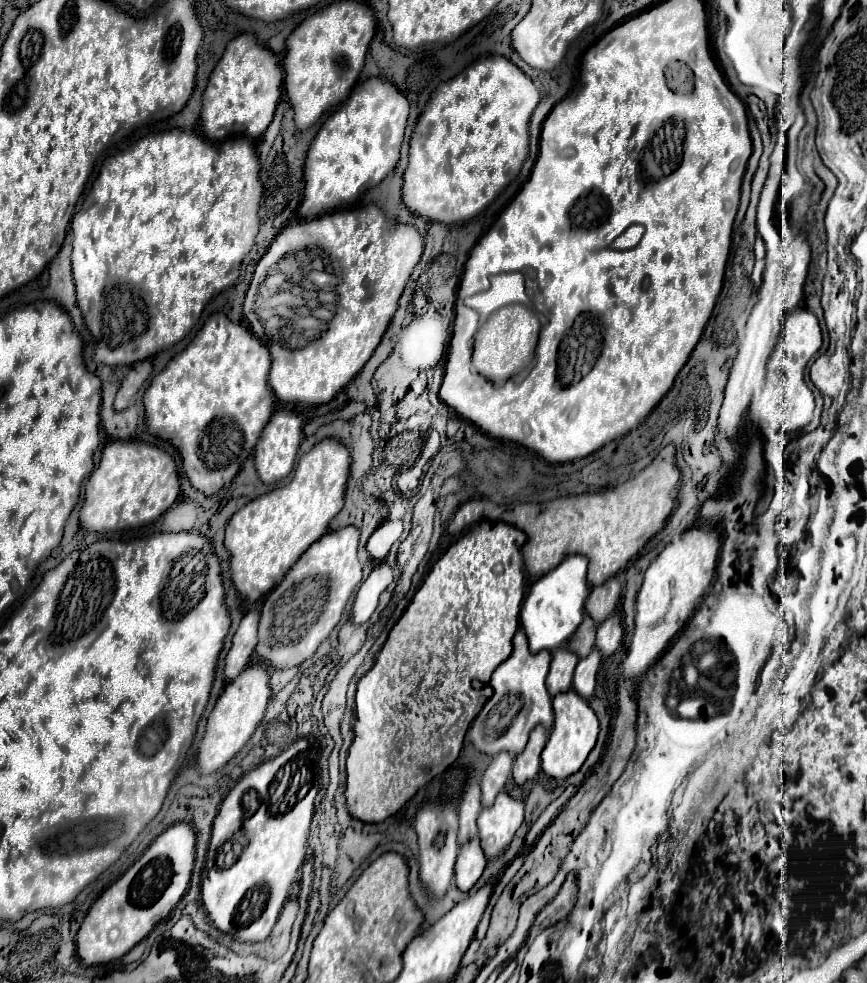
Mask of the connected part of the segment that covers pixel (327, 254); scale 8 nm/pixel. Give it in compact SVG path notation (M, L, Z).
M375 204L289 224L259 260L243 300L251 332L271 352L269 386L273 394L281 402L325 404L347 386L379 346L421 254L423 238L417 228L389 220Z

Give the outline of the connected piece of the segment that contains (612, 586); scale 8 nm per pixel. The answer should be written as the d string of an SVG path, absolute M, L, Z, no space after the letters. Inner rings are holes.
M609 578L605 584L591 588L585 610L597 624L601 624L617 608L619 598L621 598L621 584L619 580Z

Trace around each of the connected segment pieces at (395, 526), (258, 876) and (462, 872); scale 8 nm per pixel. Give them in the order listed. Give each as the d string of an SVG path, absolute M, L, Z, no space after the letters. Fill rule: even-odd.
M385 520L369 538L367 552L375 562L383 562L393 546L393 542L401 536L403 522L401 520Z
M299 738L277 758L247 772L227 794L213 820L213 836L201 882L201 906L213 924L235 940L265 940L281 914L307 852L317 764L319 742Z
M479 838L463 844L459 852L459 860L455 864L457 888L463 892L469 892L475 886L475 882L481 878L485 866L487 866L487 858L483 854Z

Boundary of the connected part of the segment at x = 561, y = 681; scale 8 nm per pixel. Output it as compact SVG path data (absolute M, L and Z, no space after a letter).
M557 650L553 660L551 660L551 670L547 676L547 688L551 692L551 696L557 696L561 692L571 690L573 684L573 672L575 666L579 662L579 656L569 652L569 650Z

